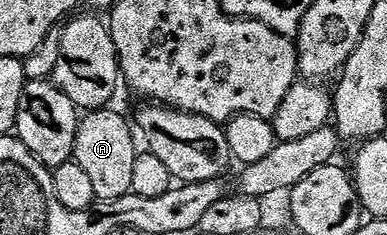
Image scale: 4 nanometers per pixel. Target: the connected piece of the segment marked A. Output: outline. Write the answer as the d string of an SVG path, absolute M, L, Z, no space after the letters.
M112 110L89 111L77 126L74 163L82 166L94 186L97 201L107 202L129 195L134 182L134 162L138 155L132 128L124 116Z

